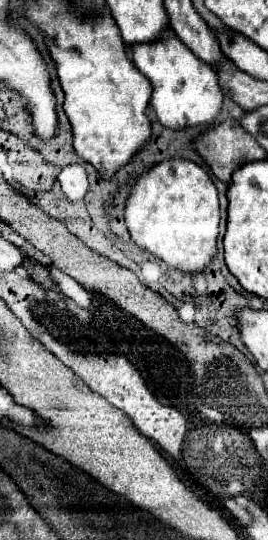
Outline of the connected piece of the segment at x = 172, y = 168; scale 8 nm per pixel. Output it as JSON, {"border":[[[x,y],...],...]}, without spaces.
{"border":[[[168,159],[144,171],[126,199],[124,219],[138,247],[184,273],[202,273],[216,253],[218,191],[210,175],[194,161]]]}

